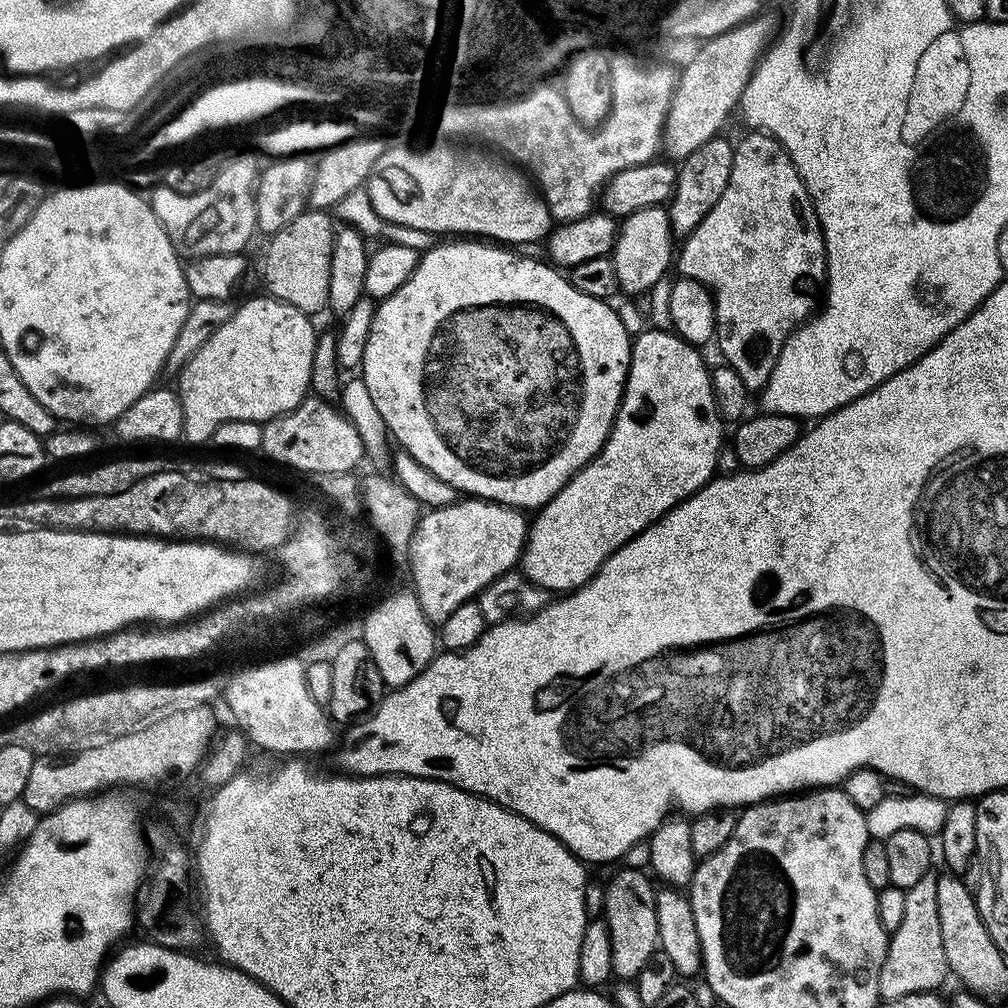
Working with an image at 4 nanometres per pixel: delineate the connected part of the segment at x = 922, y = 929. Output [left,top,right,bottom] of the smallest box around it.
[880,878,950,1000]

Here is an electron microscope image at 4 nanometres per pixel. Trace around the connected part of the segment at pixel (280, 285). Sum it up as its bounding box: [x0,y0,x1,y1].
[264,207,333,314]

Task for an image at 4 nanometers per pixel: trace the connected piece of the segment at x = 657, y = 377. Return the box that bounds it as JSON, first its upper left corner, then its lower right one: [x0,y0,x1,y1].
[522,328,725,594]

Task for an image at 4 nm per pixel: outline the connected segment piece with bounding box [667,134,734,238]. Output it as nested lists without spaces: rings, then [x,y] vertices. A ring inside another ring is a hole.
[[[717,134],[694,154],[683,157],[679,161],[676,174],[676,189],[672,191],[672,199],[667,205],[668,217],[672,223],[672,235],[676,238],[689,236],[702,222],[702,218],[722,198],[722,190],[726,190],[726,182],[730,182],[730,170],[734,170],[734,144],[730,139],[727,140],[724,134]]]

